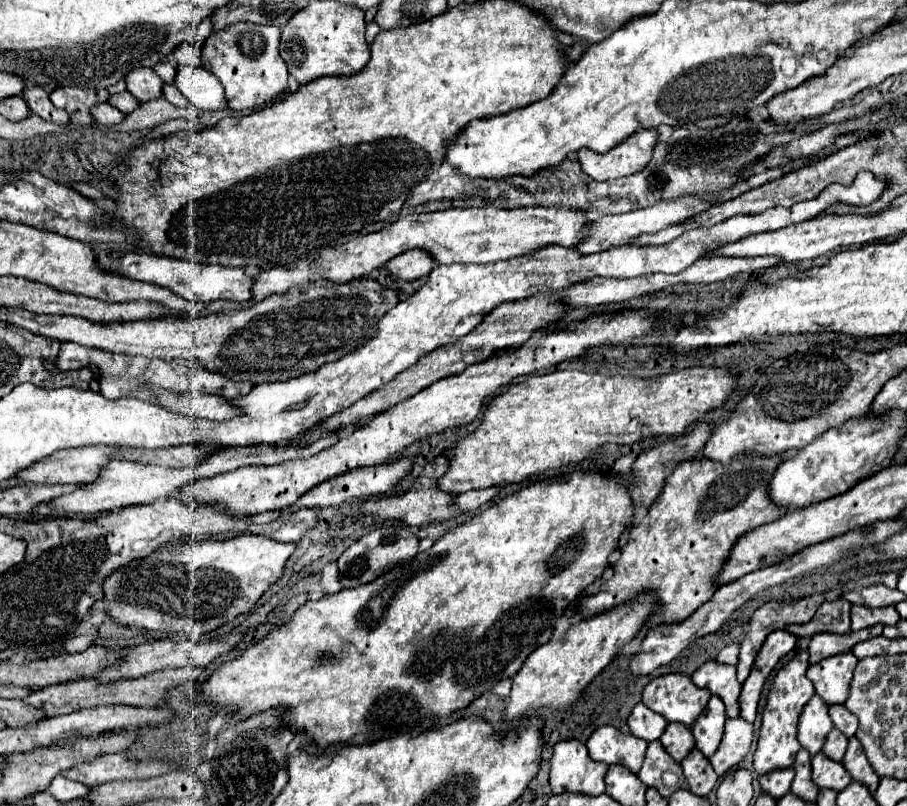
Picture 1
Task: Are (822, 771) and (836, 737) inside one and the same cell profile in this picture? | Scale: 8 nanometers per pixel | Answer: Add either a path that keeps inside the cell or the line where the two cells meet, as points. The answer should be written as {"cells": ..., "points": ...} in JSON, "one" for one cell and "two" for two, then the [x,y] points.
{"cells":"two","points":[[822,751],[823,754],[825,754],[825,756],[828,756],[831,760],[842,762]]}

